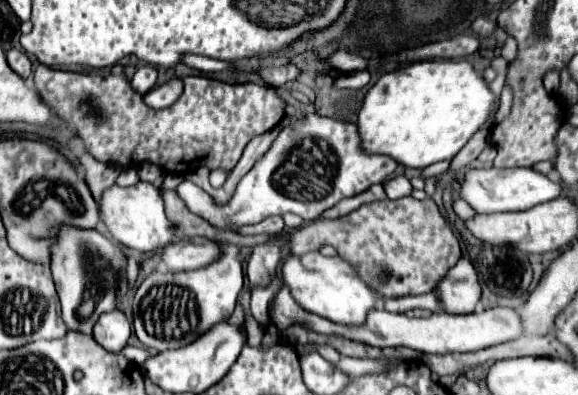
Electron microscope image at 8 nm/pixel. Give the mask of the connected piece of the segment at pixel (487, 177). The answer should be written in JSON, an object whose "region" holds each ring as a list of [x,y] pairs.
{"region":[[[466,169],[460,181],[460,199],[464,199],[476,213],[526,211],[538,203],[552,201],[562,193],[562,187],[534,169]]]}

